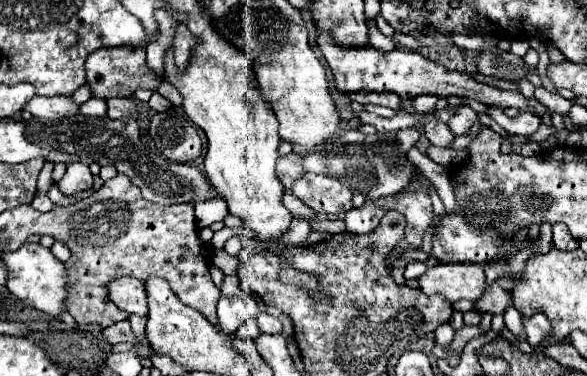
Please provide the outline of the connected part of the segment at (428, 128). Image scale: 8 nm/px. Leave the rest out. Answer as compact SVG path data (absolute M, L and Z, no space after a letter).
M430 114L424 116L424 132L426 132L428 140L430 140L434 146L440 146L440 148L448 148L450 142L456 138L456 136L452 136L452 130L450 130L444 122L436 120L436 118L430 116Z

